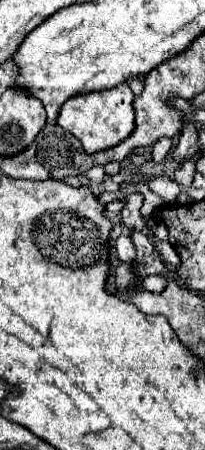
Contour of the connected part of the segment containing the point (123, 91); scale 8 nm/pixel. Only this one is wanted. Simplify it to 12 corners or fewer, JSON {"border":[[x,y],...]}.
{"border":[[129,84],[79,94],[57,124],[87,154],[131,136]]}

